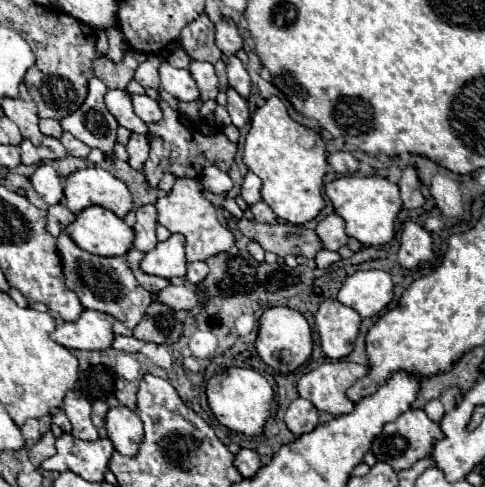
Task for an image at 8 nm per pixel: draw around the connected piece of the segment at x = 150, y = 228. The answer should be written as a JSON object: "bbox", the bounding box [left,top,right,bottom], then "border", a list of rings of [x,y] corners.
{"bbox":[134,205,156,253],"border":[[[144,205],[136,211],[136,223],[134,223],[134,249],[146,253],[152,247],[156,247],[156,207]]]}

